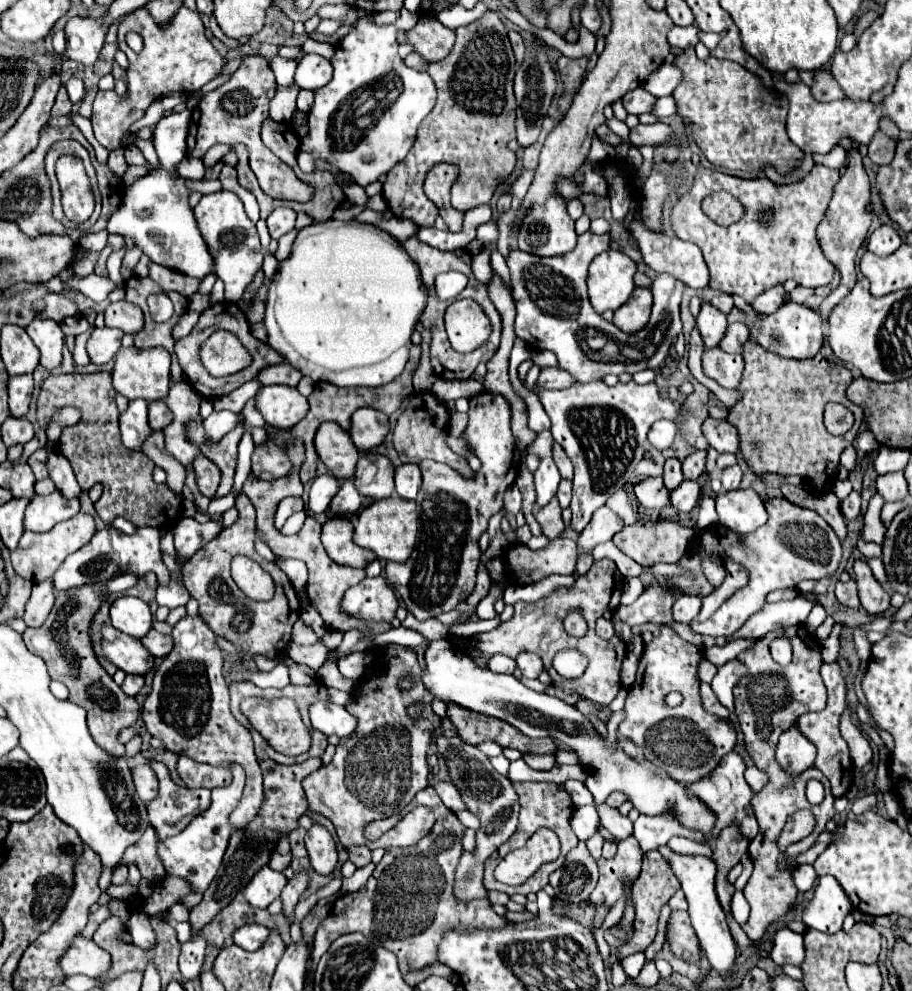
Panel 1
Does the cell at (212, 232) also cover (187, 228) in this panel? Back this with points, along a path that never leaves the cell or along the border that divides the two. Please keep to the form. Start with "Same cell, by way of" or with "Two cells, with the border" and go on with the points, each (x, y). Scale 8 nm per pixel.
Two cells, with the border (194, 209), (199, 230), (201, 230), (202, 237), (205, 239), (207, 248), (209, 248), (209, 252), (215, 261), (216, 274)

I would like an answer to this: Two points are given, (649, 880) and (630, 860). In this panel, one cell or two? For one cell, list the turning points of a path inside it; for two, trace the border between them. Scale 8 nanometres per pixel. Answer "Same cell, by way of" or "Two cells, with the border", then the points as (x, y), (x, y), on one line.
Two cells, with the border (631, 934), (635, 919), (632, 889), (634, 883), (636, 882), (636, 879), (638, 878), (638, 875), (641, 875), (644, 853)

